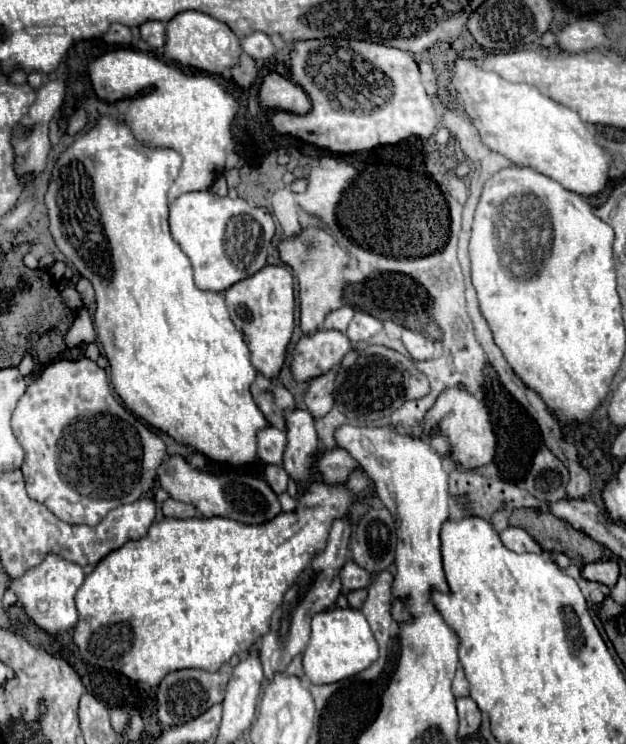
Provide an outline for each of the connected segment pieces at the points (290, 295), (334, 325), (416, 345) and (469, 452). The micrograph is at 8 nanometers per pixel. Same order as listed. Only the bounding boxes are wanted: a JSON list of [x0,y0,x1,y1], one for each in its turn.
[[226,265,294,379],[322,305,354,331],[402,329,434,361],[422,389,496,469]]

